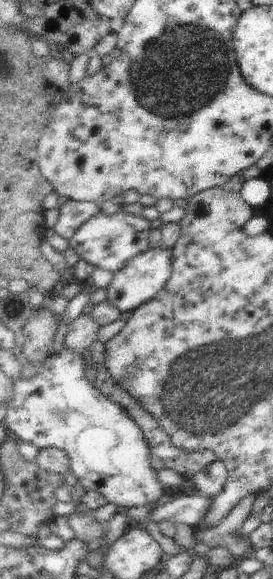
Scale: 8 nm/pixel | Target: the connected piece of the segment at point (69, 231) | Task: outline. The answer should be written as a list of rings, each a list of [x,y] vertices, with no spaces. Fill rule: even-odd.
[[[69,200],[62,207],[60,222],[55,231],[62,237],[71,241],[80,229],[102,213],[102,207],[95,202],[76,202]]]

